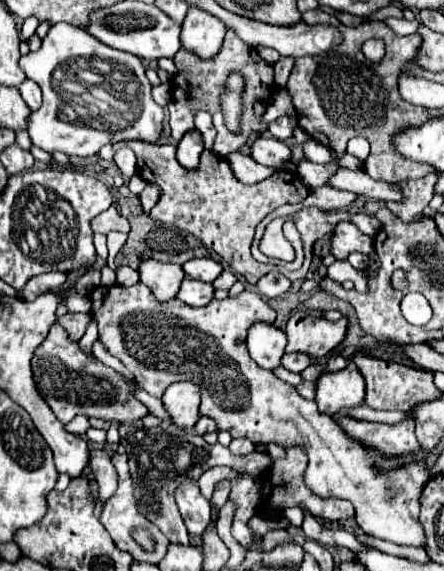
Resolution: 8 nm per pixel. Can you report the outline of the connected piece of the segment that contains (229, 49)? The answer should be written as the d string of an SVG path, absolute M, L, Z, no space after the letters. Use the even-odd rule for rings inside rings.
M232 30L226 32L224 44L220 48L220 52L210 58L210 60L200 60L194 58L194 54L180 50L174 56L174 62L178 66L178 74L174 76L174 90L172 90L172 102L168 104L170 110L170 128L172 128L172 138L176 142L184 136L184 132L194 130L194 122L192 122L192 114L196 110L208 110L214 118L214 126L216 126L216 140L214 140L214 152L218 156L226 156L228 152L238 150L240 146L244 146L250 140L252 132L266 132L266 124L260 122L260 116L266 112L268 100L272 96L272 92L276 90L274 84L274 72L272 66L262 60L258 56L258 52L250 46L246 46ZM232 72L240 72L244 78L244 92L242 92L242 116L240 116L240 134L234 134L226 128L224 124L224 112L220 110L220 82L226 82L226 78L230 78Z

